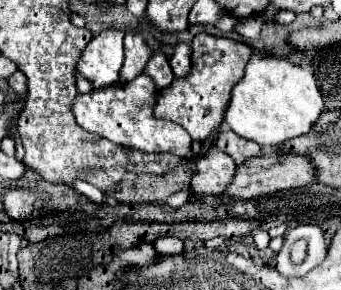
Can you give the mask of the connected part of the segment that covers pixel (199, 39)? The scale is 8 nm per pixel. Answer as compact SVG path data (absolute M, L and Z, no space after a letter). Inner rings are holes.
M208 33L196 35L192 41L192 49L194 49L192 73L188 77L174 79L168 91L160 91L154 115L158 119L168 119L182 125L194 141L204 141L212 131L220 129L224 109L230 101L230 91L244 77L244 67L254 49L246 43L224 37L212 37Z

